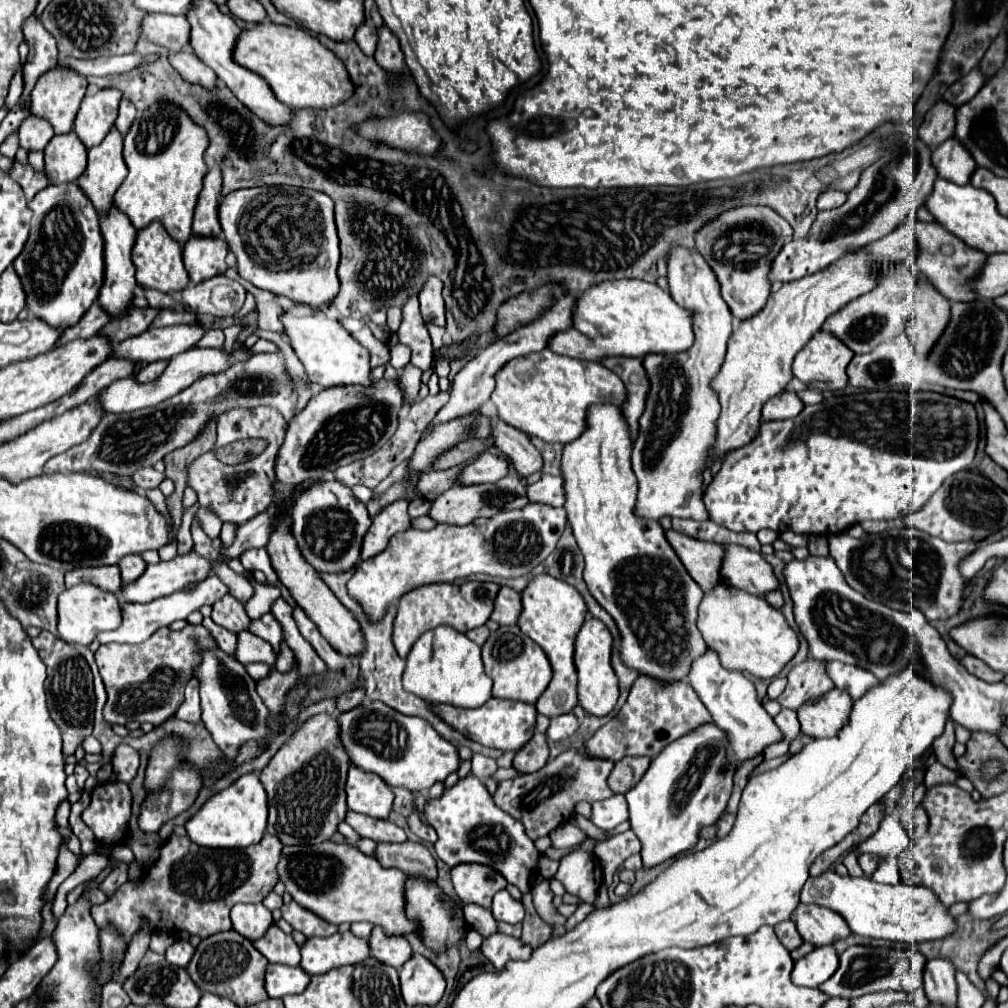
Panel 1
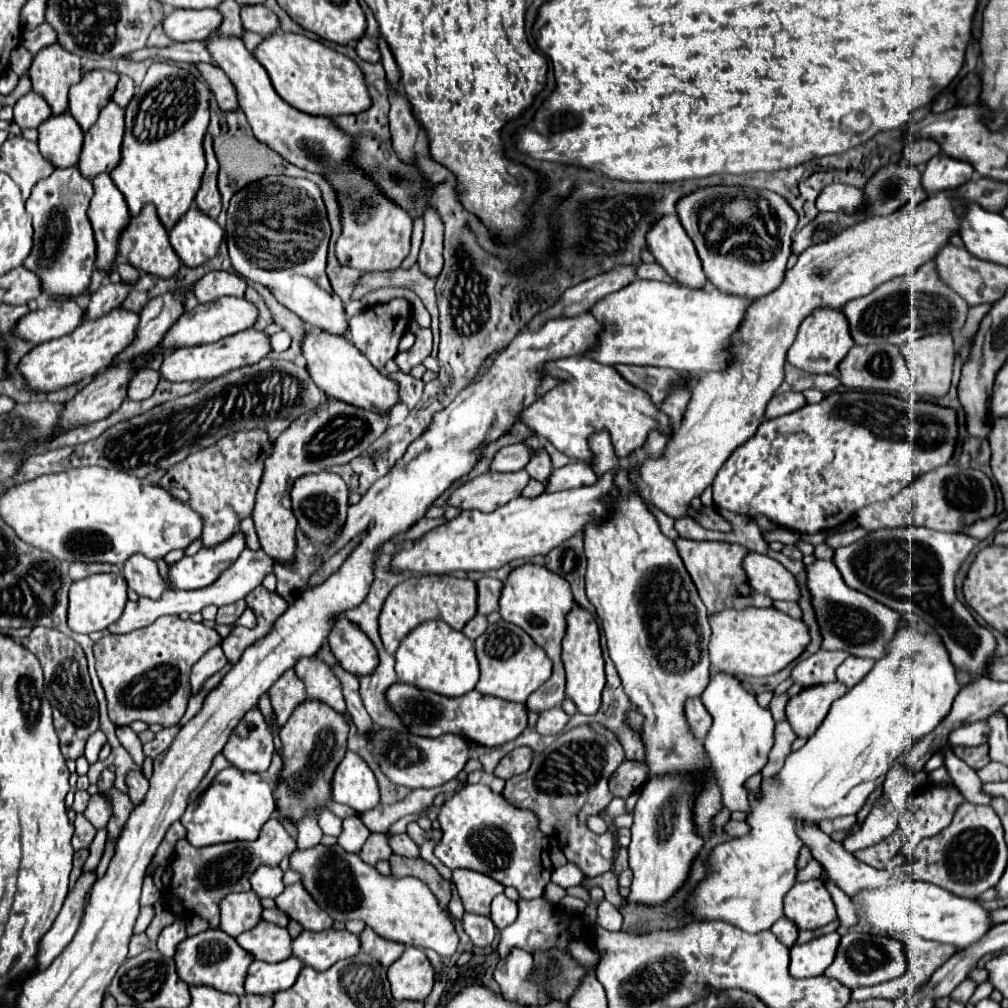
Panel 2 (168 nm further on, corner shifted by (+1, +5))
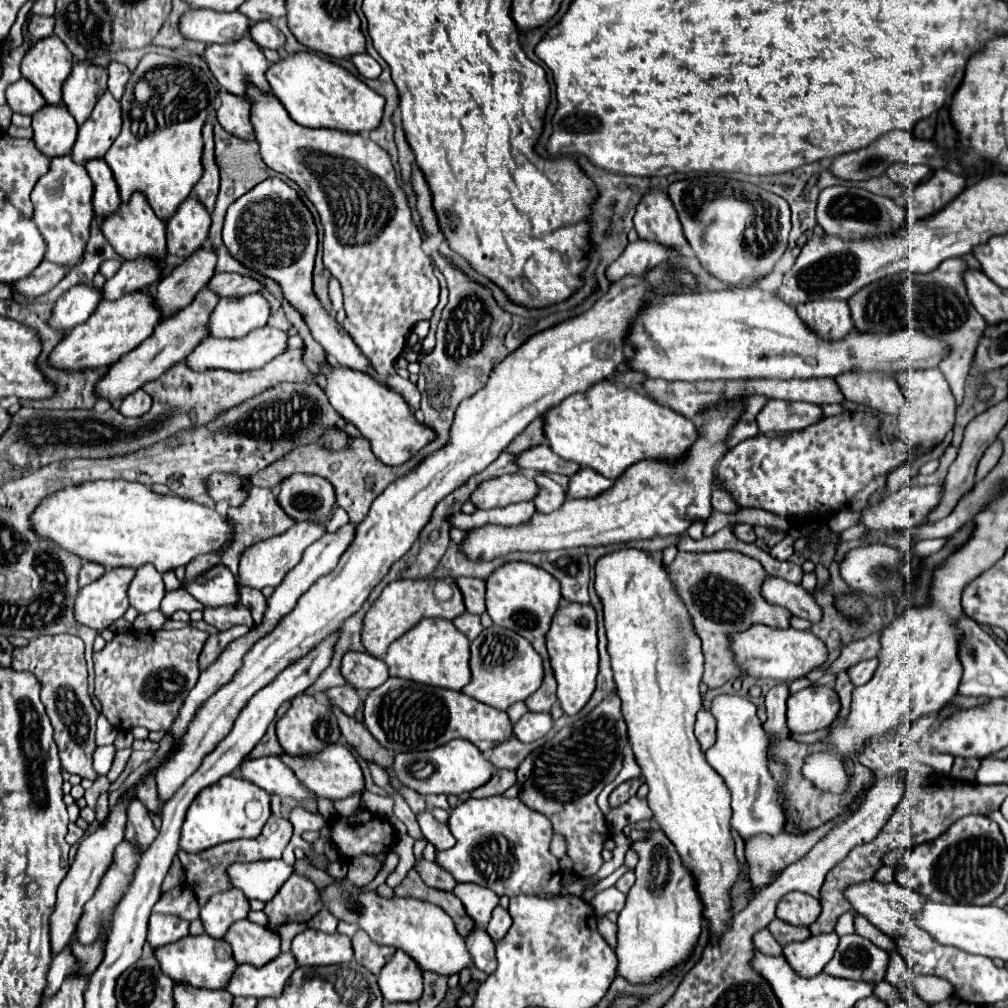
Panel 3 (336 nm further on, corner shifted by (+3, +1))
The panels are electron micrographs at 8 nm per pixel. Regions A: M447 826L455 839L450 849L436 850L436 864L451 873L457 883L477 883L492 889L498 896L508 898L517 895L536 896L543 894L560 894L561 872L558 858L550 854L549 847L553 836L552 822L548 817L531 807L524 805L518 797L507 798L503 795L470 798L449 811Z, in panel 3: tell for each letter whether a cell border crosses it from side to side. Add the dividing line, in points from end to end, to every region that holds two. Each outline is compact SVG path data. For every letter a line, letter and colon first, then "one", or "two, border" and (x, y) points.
A: one

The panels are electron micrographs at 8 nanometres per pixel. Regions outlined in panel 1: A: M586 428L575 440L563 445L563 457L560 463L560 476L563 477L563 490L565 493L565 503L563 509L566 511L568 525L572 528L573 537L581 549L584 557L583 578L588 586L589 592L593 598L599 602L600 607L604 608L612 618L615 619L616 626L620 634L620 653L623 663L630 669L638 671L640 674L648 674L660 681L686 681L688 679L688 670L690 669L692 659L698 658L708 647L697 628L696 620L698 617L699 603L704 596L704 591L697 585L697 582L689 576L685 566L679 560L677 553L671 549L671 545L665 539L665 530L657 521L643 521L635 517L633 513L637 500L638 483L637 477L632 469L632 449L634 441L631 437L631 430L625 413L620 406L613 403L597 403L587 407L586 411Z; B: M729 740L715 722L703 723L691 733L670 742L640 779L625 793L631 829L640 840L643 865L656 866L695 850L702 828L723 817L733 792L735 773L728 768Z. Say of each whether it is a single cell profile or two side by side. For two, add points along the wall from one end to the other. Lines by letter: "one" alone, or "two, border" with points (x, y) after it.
A: one
B: one

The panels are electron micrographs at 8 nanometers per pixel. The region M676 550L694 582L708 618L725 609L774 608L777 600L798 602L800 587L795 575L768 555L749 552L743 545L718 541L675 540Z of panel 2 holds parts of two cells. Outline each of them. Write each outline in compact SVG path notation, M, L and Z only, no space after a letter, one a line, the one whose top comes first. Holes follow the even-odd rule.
M679 538L675 540L676 550L694 582L708 618L725 609L737 611L746 608L774 608L773 599L752 588L743 568L743 561L749 553L743 545L718 541L693 541Z
M749 552L743 561L743 568L752 588L773 601L798 602L800 587L795 575L785 566L768 555Z

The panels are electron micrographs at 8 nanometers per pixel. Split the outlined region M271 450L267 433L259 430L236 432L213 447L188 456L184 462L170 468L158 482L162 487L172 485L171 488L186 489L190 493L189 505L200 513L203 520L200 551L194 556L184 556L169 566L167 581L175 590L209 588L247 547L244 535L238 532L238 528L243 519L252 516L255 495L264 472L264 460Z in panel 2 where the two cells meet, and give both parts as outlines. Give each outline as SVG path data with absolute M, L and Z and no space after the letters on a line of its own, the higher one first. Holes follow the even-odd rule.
M259 430L236 432L213 447L188 456L184 462L170 468L158 482L159 486L172 485L171 488L183 488L190 493L189 505L200 513L203 520L202 549L217 548L235 536L243 519L252 516L264 460L271 450L267 433Z
M243 533L224 541L217 548L202 549L194 556L184 556L169 566L168 583L175 590L197 591L209 588L247 547Z

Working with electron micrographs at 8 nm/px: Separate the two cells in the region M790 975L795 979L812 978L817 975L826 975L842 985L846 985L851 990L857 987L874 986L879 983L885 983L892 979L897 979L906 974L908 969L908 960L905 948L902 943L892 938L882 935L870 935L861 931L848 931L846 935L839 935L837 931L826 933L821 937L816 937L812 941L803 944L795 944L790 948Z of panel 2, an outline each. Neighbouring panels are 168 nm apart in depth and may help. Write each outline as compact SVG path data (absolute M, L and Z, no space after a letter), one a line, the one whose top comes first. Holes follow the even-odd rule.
M853 930L841 936L835 959L824 971L824 975L853 990L857 987L874 986L897 979L906 974L907 969L905 948L898 940L889 936L870 935L870 933Z
M837 931L816 937L803 944L790 948L790 975L795 979L812 978L824 975L833 963L841 935Z

